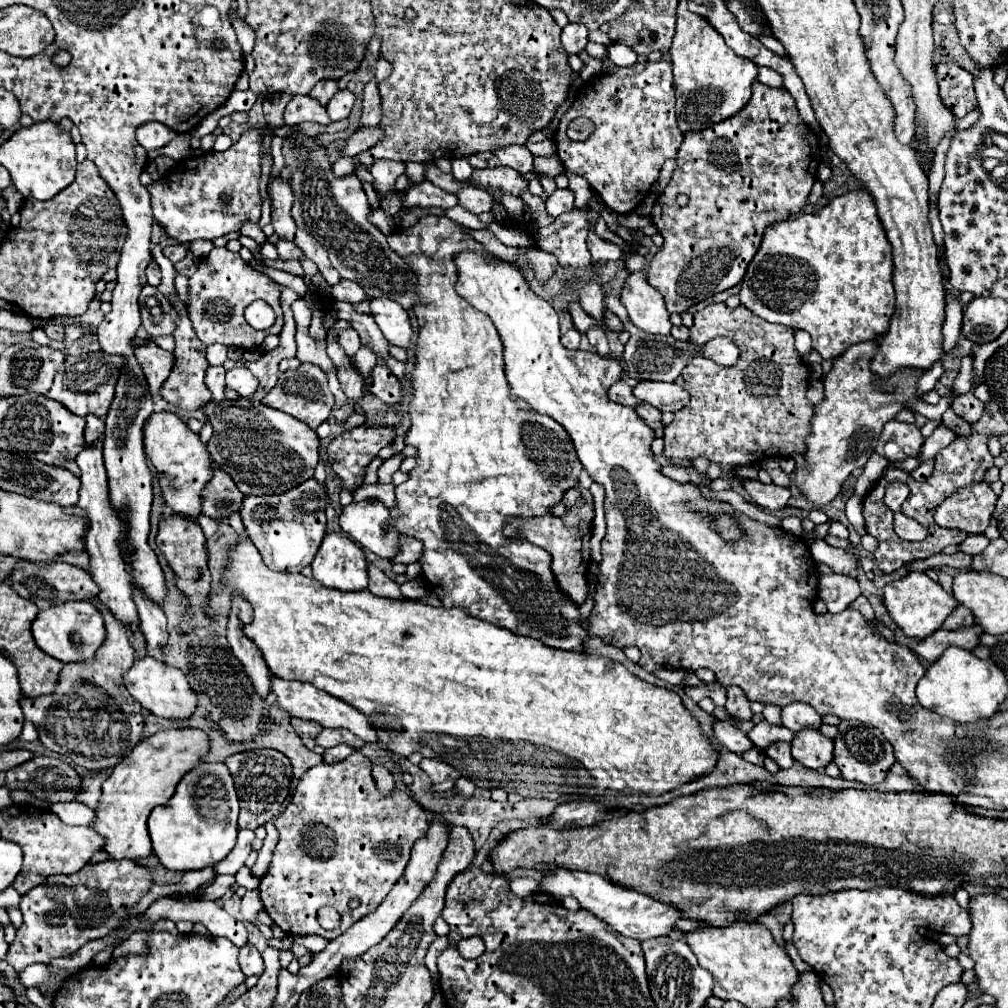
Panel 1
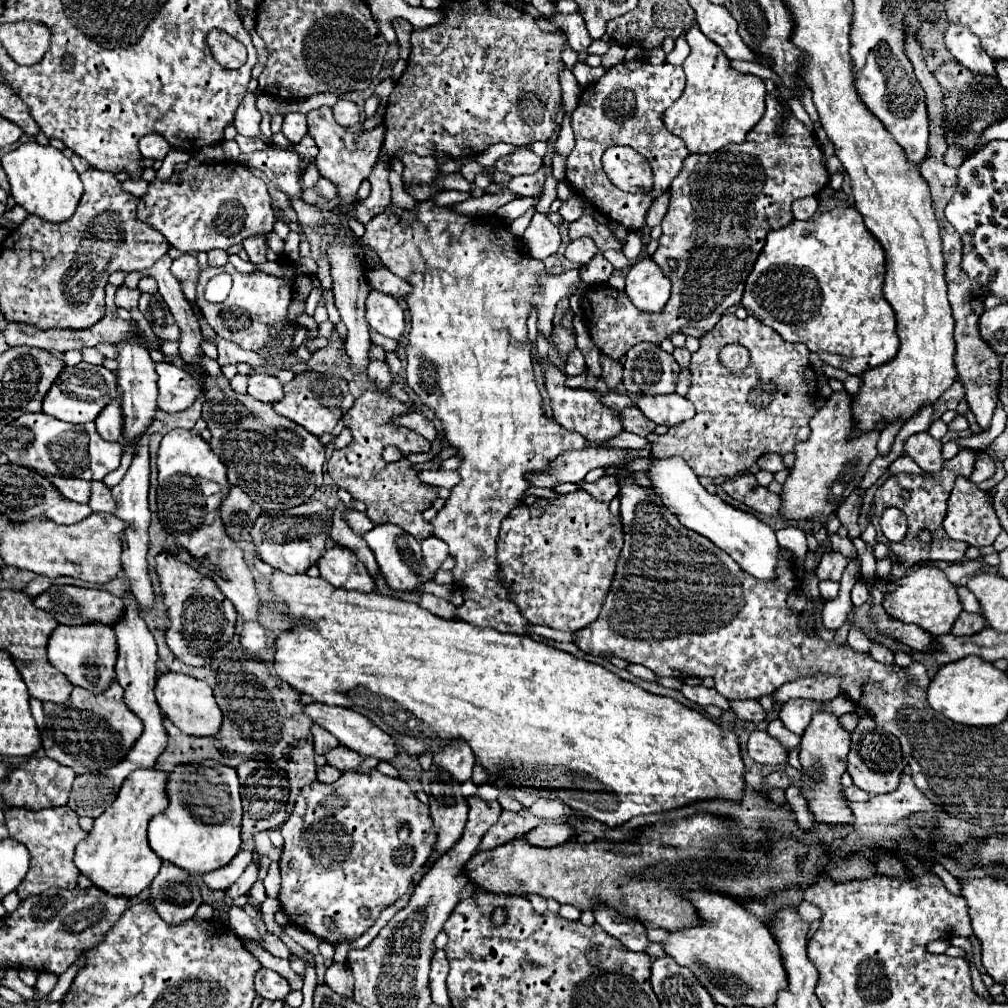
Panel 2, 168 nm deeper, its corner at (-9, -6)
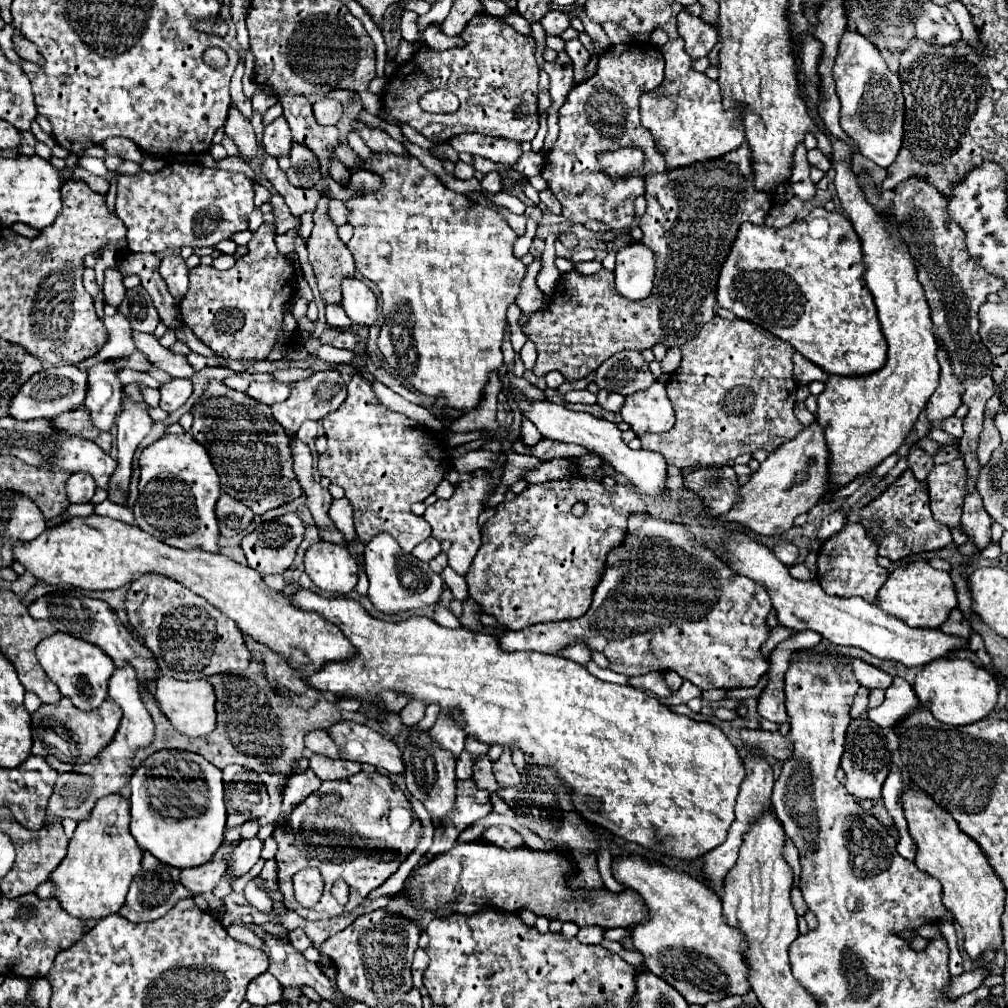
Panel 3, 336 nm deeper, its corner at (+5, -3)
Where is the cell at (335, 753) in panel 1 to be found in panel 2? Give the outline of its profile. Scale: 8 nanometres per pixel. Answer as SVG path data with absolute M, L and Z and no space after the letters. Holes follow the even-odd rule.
M328 763L324 767L318 767L316 773L318 773L318 781L324 781L324 783L332 783L342 775L342 771L338 771L336 767L332 767Z

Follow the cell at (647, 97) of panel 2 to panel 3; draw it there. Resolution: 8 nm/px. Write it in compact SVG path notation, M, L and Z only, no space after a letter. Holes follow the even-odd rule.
M630 42L630 46L628 44L608 46L600 54L596 74L590 80L576 84L570 90L564 106L560 108L560 116L558 116L558 124L560 124L558 140L548 150L548 154L544 156L544 166L542 166L542 178L548 182L550 190L560 200L562 216L566 220L576 222L576 224L586 224L588 220L598 220L598 222L604 222L612 230L618 230L618 232L630 228L630 224L634 220L634 198L644 194L646 174L666 170L666 160L658 152L656 140L650 136L650 130L646 130L640 124L640 114L638 114L640 94L656 90L662 84L662 80L664 80L662 52L656 46L652 46L650 42ZM626 146L640 148L644 152L644 170L632 170L630 182L612 182L604 174L602 166L598 162L598 154L600 154L600 150L618 150L618 148L626 148Z

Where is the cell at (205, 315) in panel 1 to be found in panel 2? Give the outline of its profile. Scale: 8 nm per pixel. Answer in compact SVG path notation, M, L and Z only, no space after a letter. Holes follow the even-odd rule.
M226 263L224 267L210 267L206 271L200 273L198 279L198 287L196 287L196 303L200 305L204 317L208 319L210 327L224 339L234 341L236 345L240 345L242 349L250 349L250 351L260 351L270 343L270 333L268 333L268 325L274 325L278 331L286 331L288 329L288 303L290 303L290 287L276 279L270 277L266 273L254 273L254 275L242 275L234 269L232 263ZM218 273L230 273L234 277L234 285L230 291L230 299L224 303L208 303L204 299L204 285L210 277L218 275Z

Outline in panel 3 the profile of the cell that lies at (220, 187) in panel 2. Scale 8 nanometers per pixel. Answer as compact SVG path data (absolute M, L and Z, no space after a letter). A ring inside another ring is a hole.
M172 162L154 174L140 170L132 176L118 176L116 216L126 226L130 252L214 246L236 232L248 230L248 216L252 210L252 180L240 172L206 168L196 162Z

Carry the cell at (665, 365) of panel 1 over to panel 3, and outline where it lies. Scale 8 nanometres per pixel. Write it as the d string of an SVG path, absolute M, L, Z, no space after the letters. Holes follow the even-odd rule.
M622 350L602 362L596 370L594 384L602 390L618 392L630 396L634 392L646 390L654 382L654 376L648 364L642 360L642 354L636 350Z

